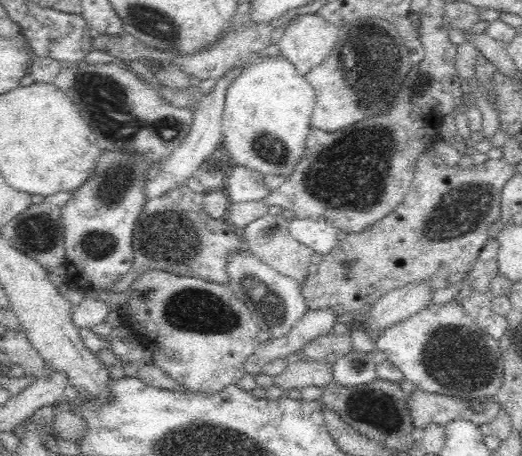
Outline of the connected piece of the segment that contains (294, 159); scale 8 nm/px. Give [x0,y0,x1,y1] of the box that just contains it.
[221,56,315,177]

